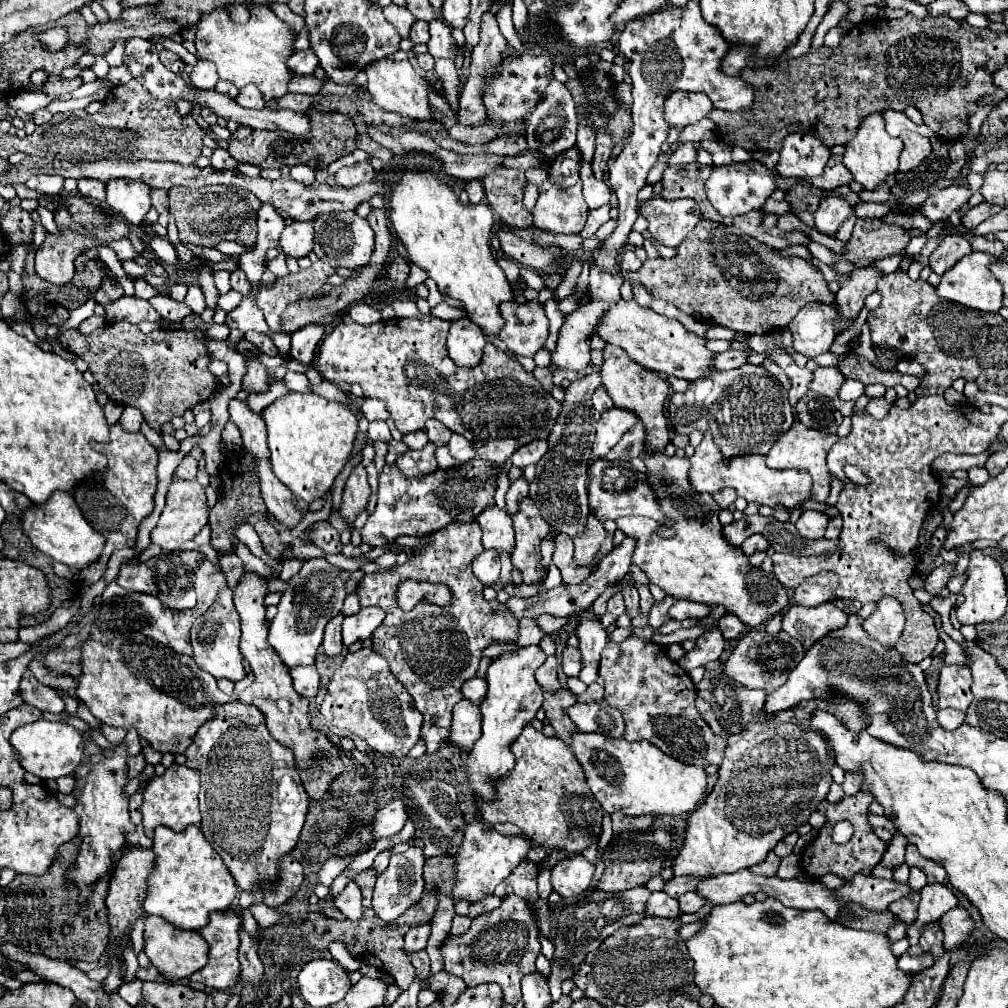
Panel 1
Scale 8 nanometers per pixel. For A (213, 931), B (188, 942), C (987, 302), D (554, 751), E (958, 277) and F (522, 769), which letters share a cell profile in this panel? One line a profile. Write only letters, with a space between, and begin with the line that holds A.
A
B
C E
D F

